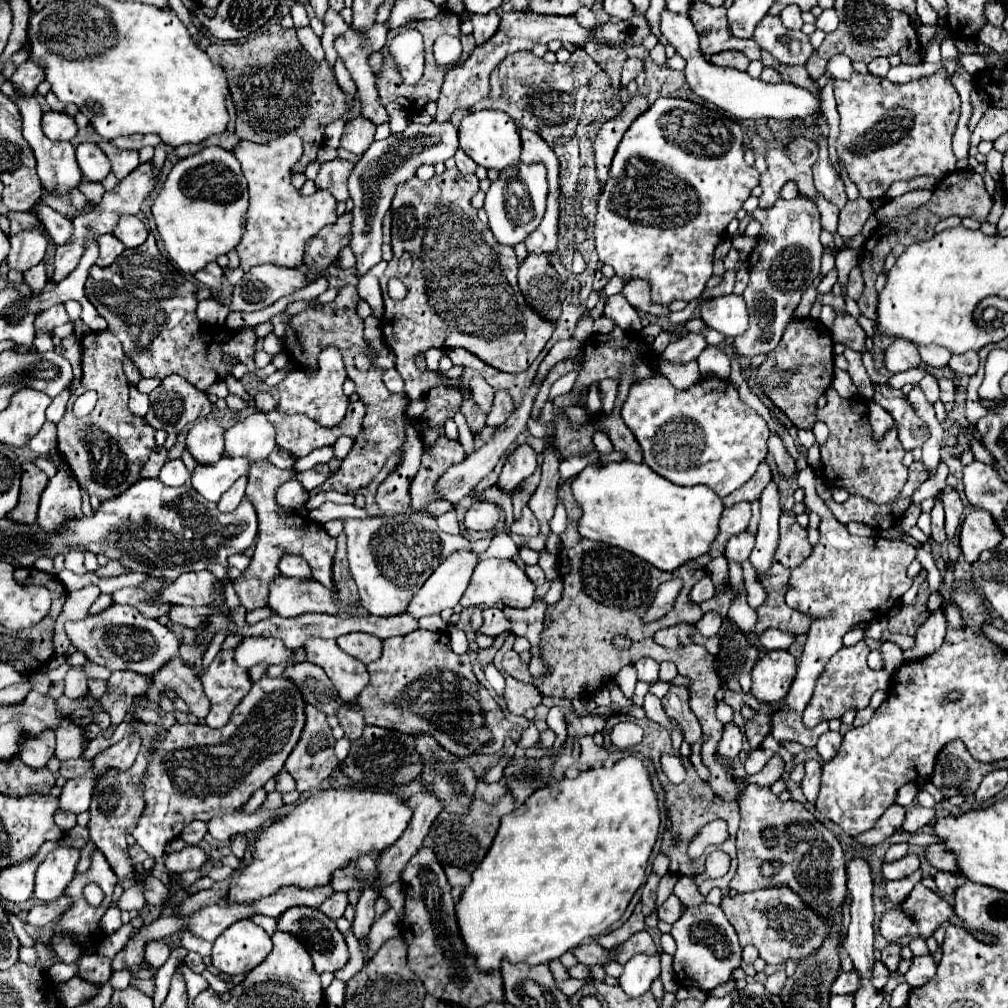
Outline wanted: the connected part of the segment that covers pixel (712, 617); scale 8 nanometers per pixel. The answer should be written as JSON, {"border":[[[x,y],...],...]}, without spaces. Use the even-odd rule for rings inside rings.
{"border":[[[706,612],[702,620],[696,624],[702,636],[714,636],[720,630],[720,626],[722,626],[722,616],[716,612]]]}

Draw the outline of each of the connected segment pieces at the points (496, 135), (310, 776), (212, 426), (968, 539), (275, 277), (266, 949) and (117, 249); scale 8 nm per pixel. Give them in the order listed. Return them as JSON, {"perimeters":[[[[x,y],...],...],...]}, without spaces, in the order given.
{"perimeters":[[[[474,110],[468,112],[458,128],[460,148],[480,166],[504,170],[506,166],[514,166],[520,158],[520,134],[516,122],[500,110]]],[[[306,706],[306,726],[302,730],[302,738],[298,740],[298,746],[294,748],[294,752],[290,754],[290,758],[286,760],[284,770],[290,772],[296,780],[296,790],[304,792],[310,788],[318,788],[322,784],[322,780],[326,780],[332,770],[338,766],[338,758],[334,754],[334,736],[332,736],[332,728],[326,722],[326,714],[322,714],[316,706]]],[[[204,418],[186,436],[186,450],[198,464],[218,462],[224,454],[224,430],[216,418]]],[[[974,510],[966,516],[960,530],[960,548],[968,564],[976,562],[984,550],[990,550],[1002,542],[1002,532],[998,530],[992,514],[986,510]]],[[[274,264],[254,266],[234,286],[228,308],[232,312],[256,312],[274,304],[278,298],[304,288],[306,284],[308,282],[302,270]]],[[[240,920],[224,930],[212,948],[212,964],[230,976],[248,974],[272,952],[270,936],[252,920]]],[[[102,234],[102,238],[98,238],[98,246],[100,246],[100,256],[96,260],[98,266],[110,266],[124,252],[124,244],[114,234]]]]}

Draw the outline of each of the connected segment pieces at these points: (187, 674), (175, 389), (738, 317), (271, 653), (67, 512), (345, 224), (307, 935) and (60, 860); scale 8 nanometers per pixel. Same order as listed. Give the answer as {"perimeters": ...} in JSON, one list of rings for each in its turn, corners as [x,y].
{"perimeters":[[[[170,658],[170,662],[166,662],[166,666],[162,666],[162,670],[158,670],[158,674],[154,674],[150,690],[146,692],[148,698],[152,698],[156,702],[156,694],[162,692],[162,688],[174,688],[178,692],[178,696],[190,706],[192,714],[196,718],[206,718],[206,714],[210,712],[210,700],[206,698],[204,690],[202,690],[202,682],[198,678],[198,674],[194,674],[184,662],[182,658]]],[[[182,376],[164,378],[162,384],[150,392],[150,410],[146,422],[156,430],[180,434],[190,422],[212,412],[212,404],[204,392],[196,390]]],[[[728,294],[706,300],[700,306],[700,314],[706,326],[722,332],[728,338],[740,336],[748,326],[748,308],[742,296]]],[[[244,638],[234,648],[234,662],[244,670],[248,670],[256,664],[274,666],[290,662],[294,654],[296,650],[286,648],[278,638]]],[[[60,466],[58,474],[50,478],[38,510],[36,524],[44,530],[56,530],[72,518],[80,518],[80,486],[68,468]]],[[[350,212],[342,214],[336,224],[322,228],[318,236],[308,242],[304,266],[308,266],[310,272],[324,274],[328,266],[336,260],[340,248],[344,248],[346,242],[350,242],[350,218],[352,218]]],[[[296,906],[296,908],[286,910],[284,916],[278,918],[278,930],[294,932],[298,938],[302,938],[306,942],[306,946],[310,948],[310,954],[312,954],[312,960],[314,960],[314,966],[316,966],[318,974],[340,970],[350,958],[348,946],[346,946],[346,940],[344,940],[342,932],[336,928],[336,924],[330,918],[326,918],[326,914],[322,914],[316,908]]],[[[58,846],[40,862],[36,870],[36,886],[34,896],[40,902],[52,902],[64,894],[64,888],[70,884],[76,864],[80,860],[78,848]]]]}

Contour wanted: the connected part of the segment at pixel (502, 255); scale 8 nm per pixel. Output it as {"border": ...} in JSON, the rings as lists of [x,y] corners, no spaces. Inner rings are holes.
{"border":[[[452,168],[426,182],[414,176],[398,184],[392,200],[394,258],[380,278],[384,282],[380,288],[386,312],[384,340],[396,354],[396,370],[404,378],[410,400],[420,400],[430,388],[442,382],[438,374],[428,370],[424,374],[416,366],[416,356],[424,354],[428,348],[462,346],[488,366],[514,374],[524,372],[536,360],[554,332],[554,322],[532,310],[518,288],[516,274],[520,262],[514,248],[502,246],[472,208],[470,198],[476,192],[476,174],[464,176],[458,168]],[[404,252],[412,254],[414,264],[408,276],[400,276],[408,294],[404,300],[396,302],[388,296],[386,282],[398,272],[398,258]],[[436,330],[450,330],[450,334],[438,338]]]}

